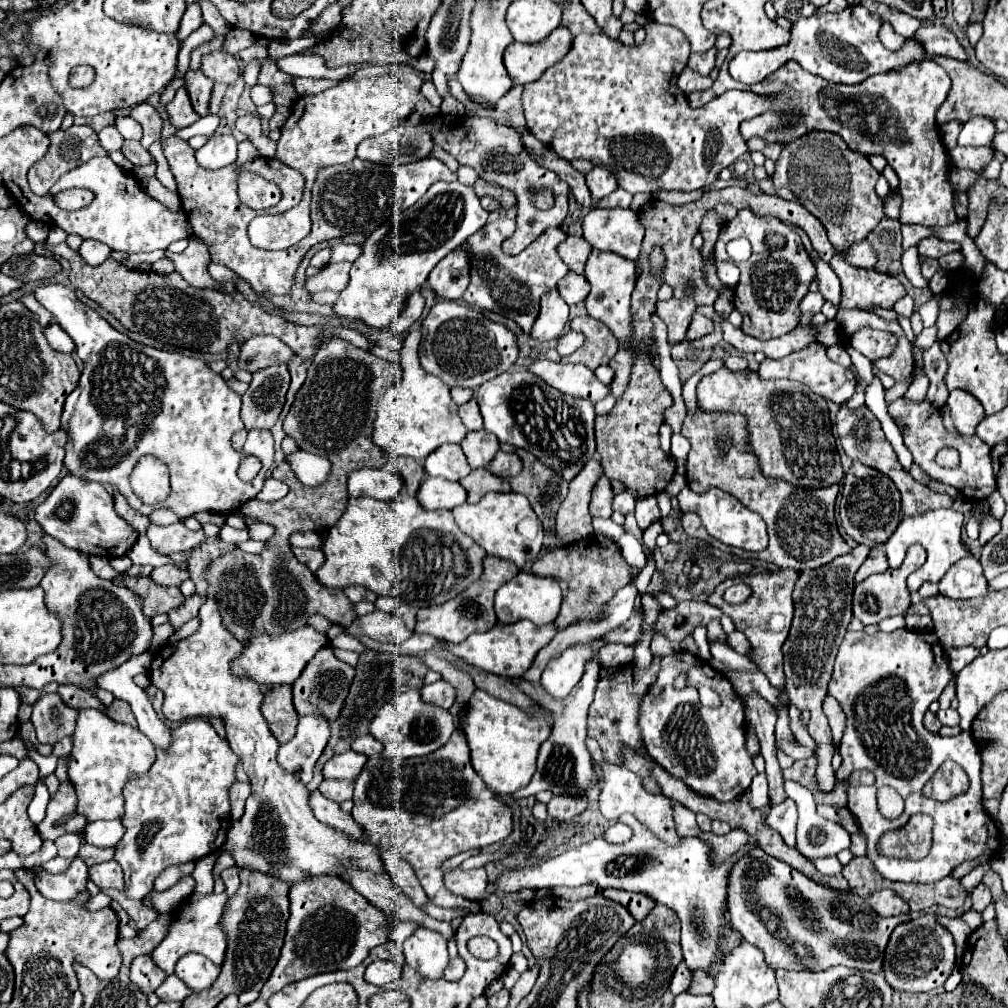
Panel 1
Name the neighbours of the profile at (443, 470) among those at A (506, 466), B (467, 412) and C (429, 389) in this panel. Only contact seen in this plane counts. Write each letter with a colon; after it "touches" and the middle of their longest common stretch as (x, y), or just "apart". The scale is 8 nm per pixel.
A: apart
B: apart
C: touches (439, 446)

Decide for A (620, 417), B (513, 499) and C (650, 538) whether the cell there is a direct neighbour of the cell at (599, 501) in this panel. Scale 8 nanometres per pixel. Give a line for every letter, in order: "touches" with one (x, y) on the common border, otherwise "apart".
A: touches (607, 478)
B: apart
C: apart

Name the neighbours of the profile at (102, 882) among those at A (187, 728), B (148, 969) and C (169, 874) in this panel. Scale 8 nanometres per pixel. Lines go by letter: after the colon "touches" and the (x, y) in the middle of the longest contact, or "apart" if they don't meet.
A: touches (123, 872)
B: apart
C: apart

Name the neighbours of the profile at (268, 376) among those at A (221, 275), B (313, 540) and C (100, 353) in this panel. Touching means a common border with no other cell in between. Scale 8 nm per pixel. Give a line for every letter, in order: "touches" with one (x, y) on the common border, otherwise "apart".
A: apart
B: apart
C: touches (240, 412)

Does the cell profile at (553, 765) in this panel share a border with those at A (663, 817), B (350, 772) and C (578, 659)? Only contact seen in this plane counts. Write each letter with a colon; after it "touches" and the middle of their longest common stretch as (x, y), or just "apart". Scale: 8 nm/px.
A: touches (593, 760)
B: apart
C: touches (572, 689)

